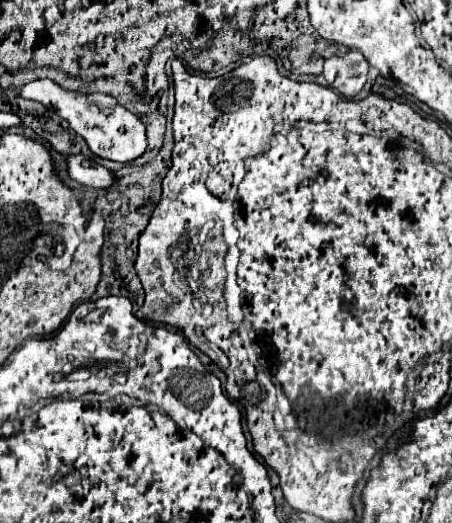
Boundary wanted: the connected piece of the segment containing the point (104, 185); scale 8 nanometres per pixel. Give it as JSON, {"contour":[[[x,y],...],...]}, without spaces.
{"contour":[[[85,155],[67,157],[67,163],[69,163],[71,179],[79,181],[81,185],[95,187],[95,189],[109,189],[115,183],[113,171],[97,165],[93,159],[89,159]]]}

